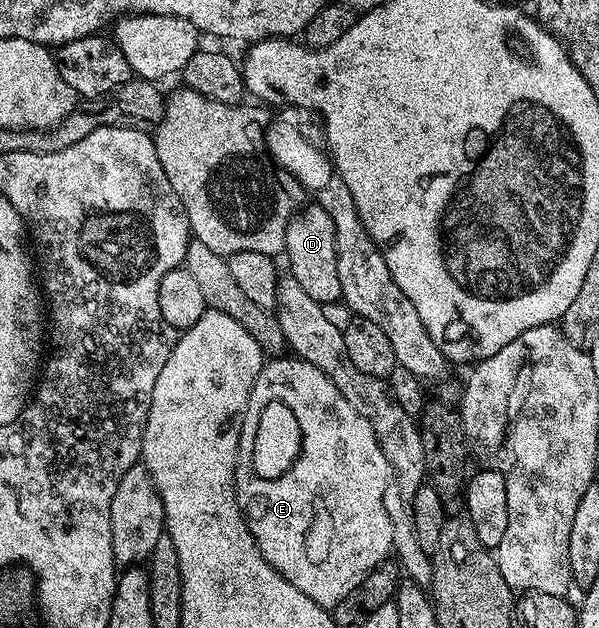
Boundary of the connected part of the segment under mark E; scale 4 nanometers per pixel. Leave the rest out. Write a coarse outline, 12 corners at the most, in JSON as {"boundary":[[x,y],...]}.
{"boundary":[[297,356],[251,403],[296,414],[278,479],[237,467],[268,564],[333,608],[391,557],[372,424]]}

